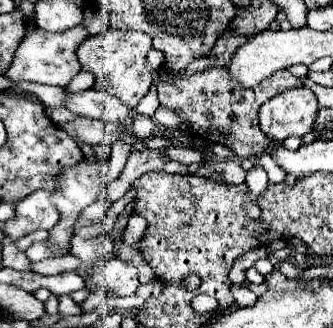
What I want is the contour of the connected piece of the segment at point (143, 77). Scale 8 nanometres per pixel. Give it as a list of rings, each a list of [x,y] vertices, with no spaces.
[[[107,30],[99,36],[89,36],[79,48],[77,58],[83,70],[91,72],[97,80],[95,88],[103,88],[117,96],[121,102],[129,106],[137,106],[139,100],[147,94],[153,84],[151,72],[153,68],[147,64],[147,52],[153,48],[151,36],[145,32],[123,32],[123,30]]]

